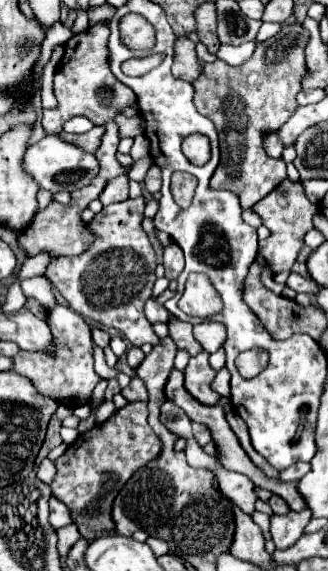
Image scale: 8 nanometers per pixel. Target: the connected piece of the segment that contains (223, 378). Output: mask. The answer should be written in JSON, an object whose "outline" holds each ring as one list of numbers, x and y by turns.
{"outline":[[222,367,222,369,216,373,216,377,214,377,214,381,212,381,212,387,214,387,214,391,218,391,222,397,228,397,228,395,230,395,230,371,228,371,226,367]]}

